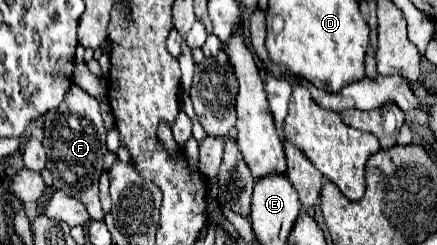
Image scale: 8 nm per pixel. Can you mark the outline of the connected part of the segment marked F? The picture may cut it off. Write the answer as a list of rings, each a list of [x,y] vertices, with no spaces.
[[[73,84],[63,104],[57,110],[47,112],[43,130],[45,130],[43,146],[47,150],[47,170],[53,176],[53,186],[57,190],[63,190],[67,196],[81,200],[87,206],[91,218],[103,222],[105,212],[99,204],[99,176],[103,158],[107,154],[105,146],[107,130],[99,114],[99,102],[85,90],[81,90],[77,84]]]

